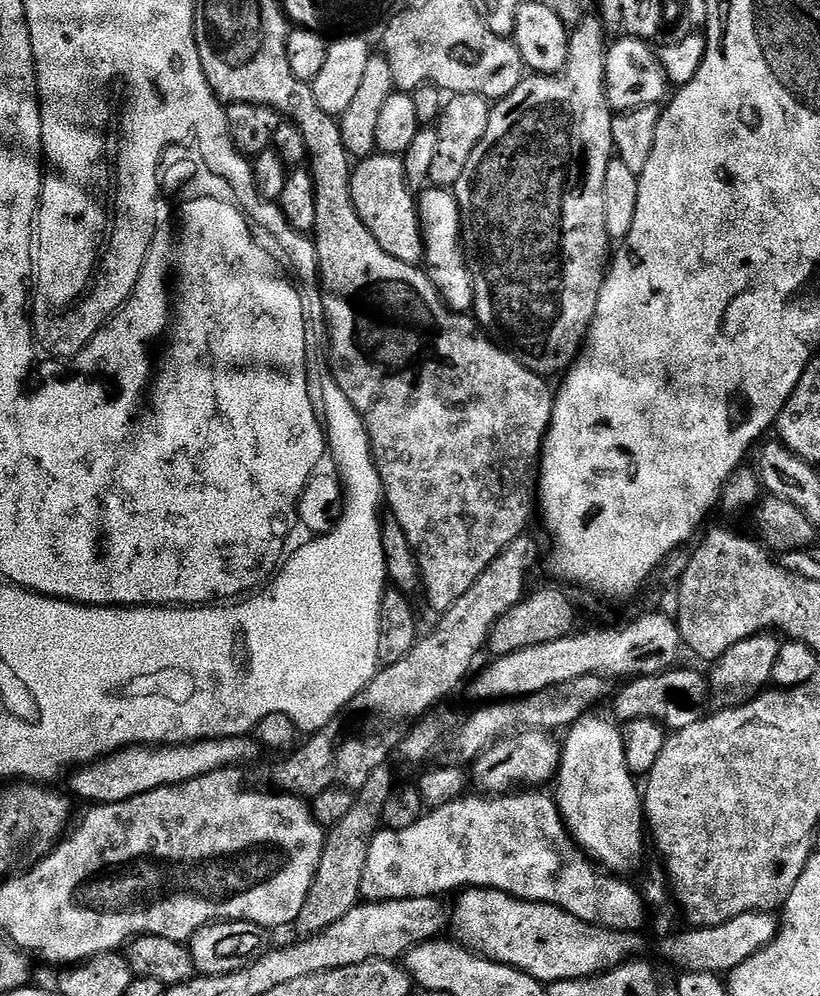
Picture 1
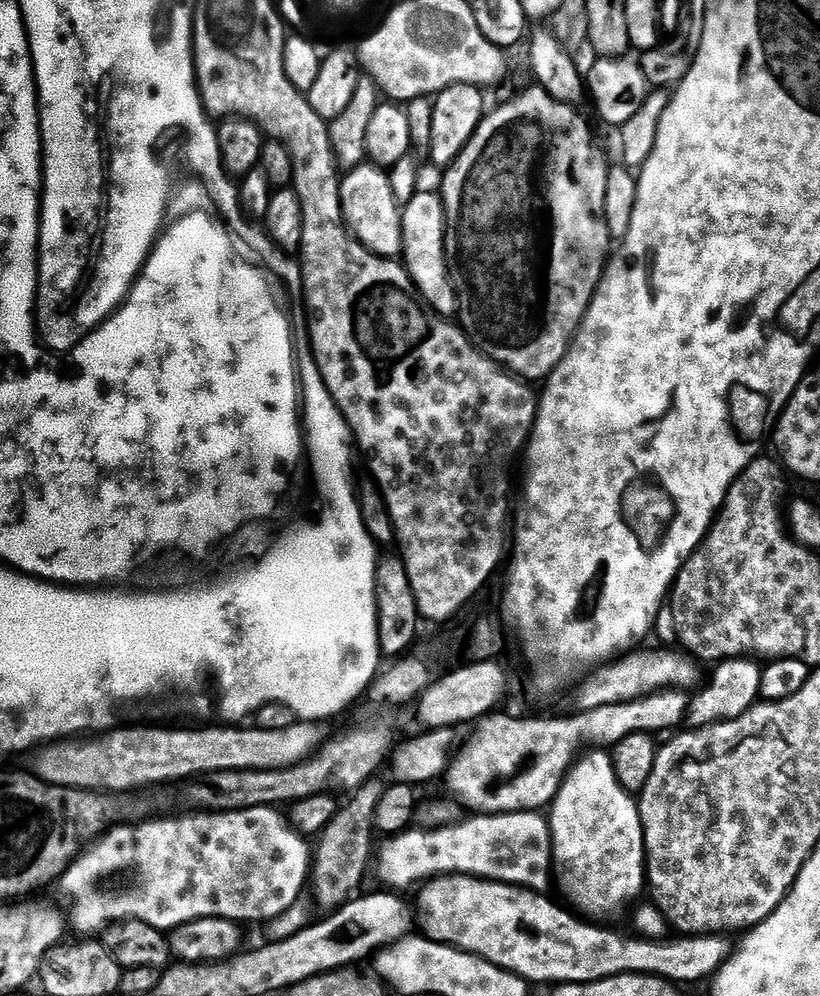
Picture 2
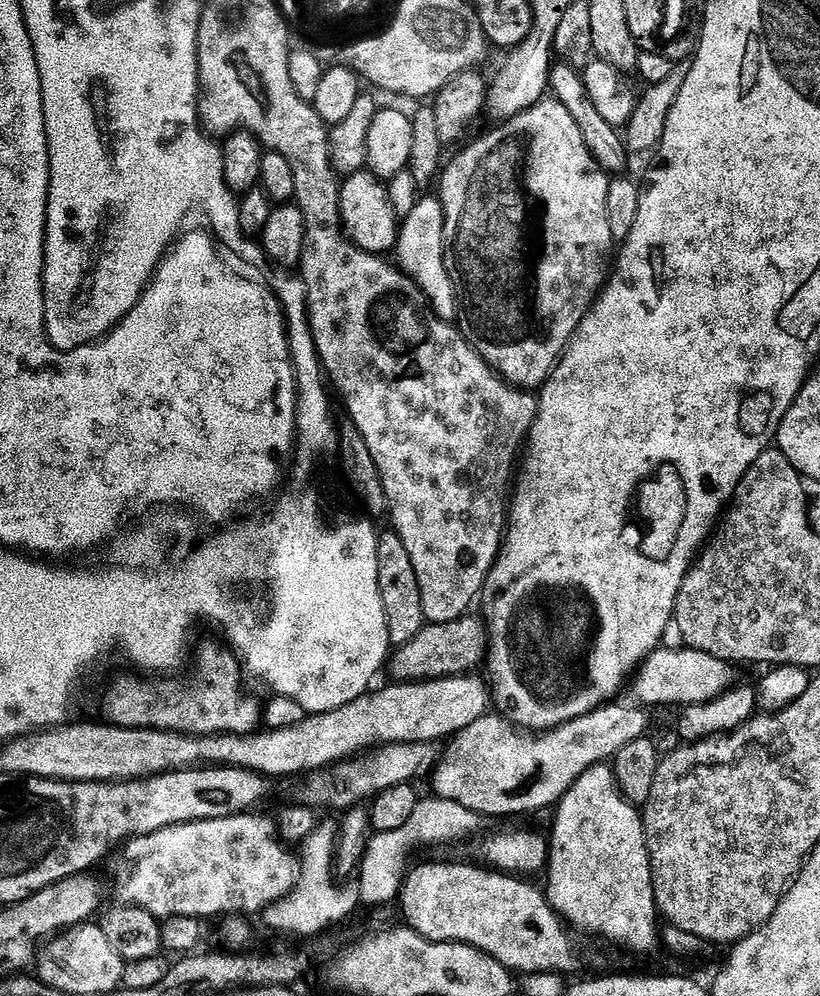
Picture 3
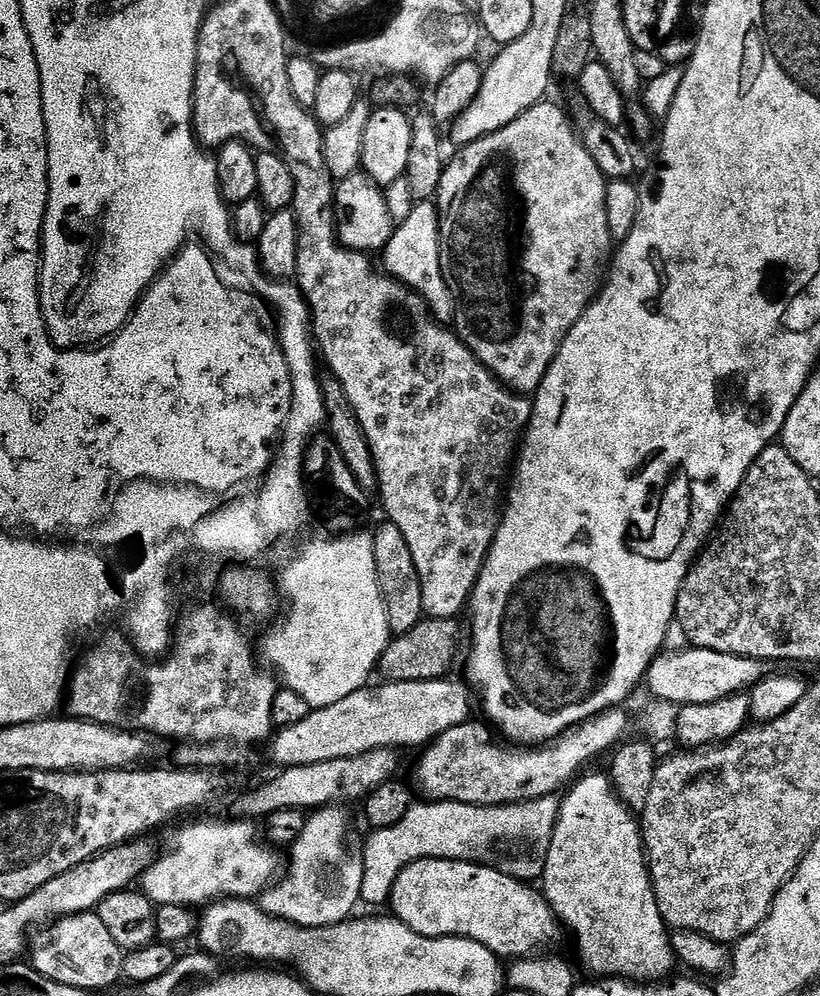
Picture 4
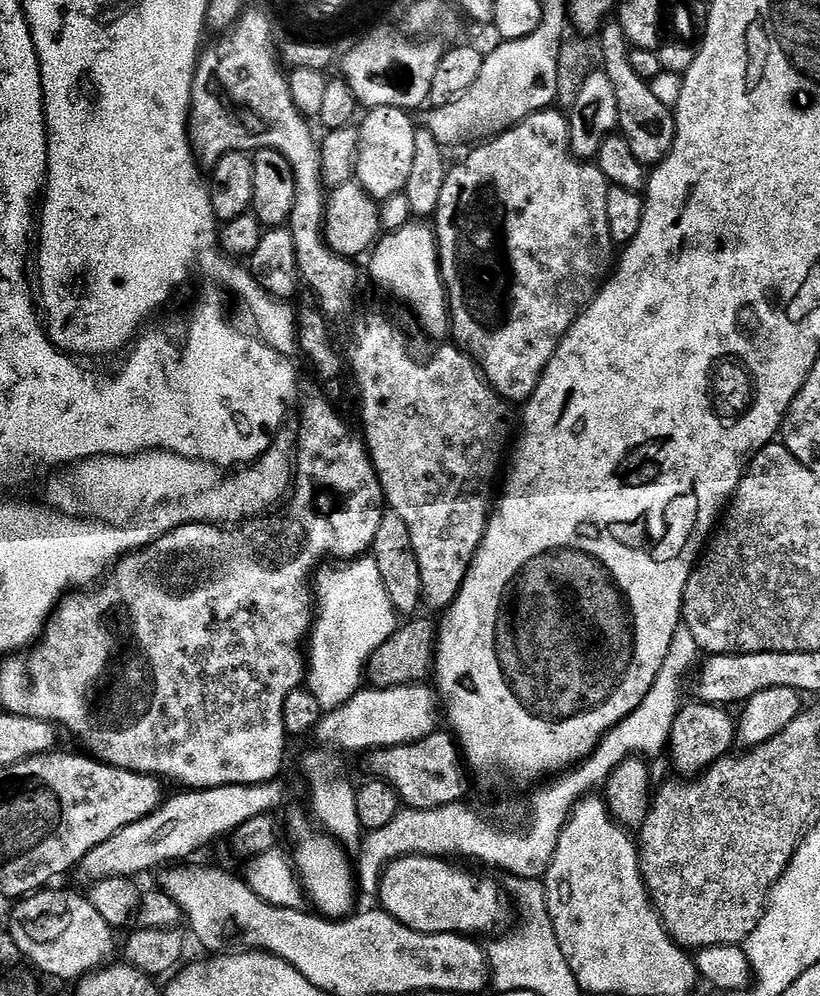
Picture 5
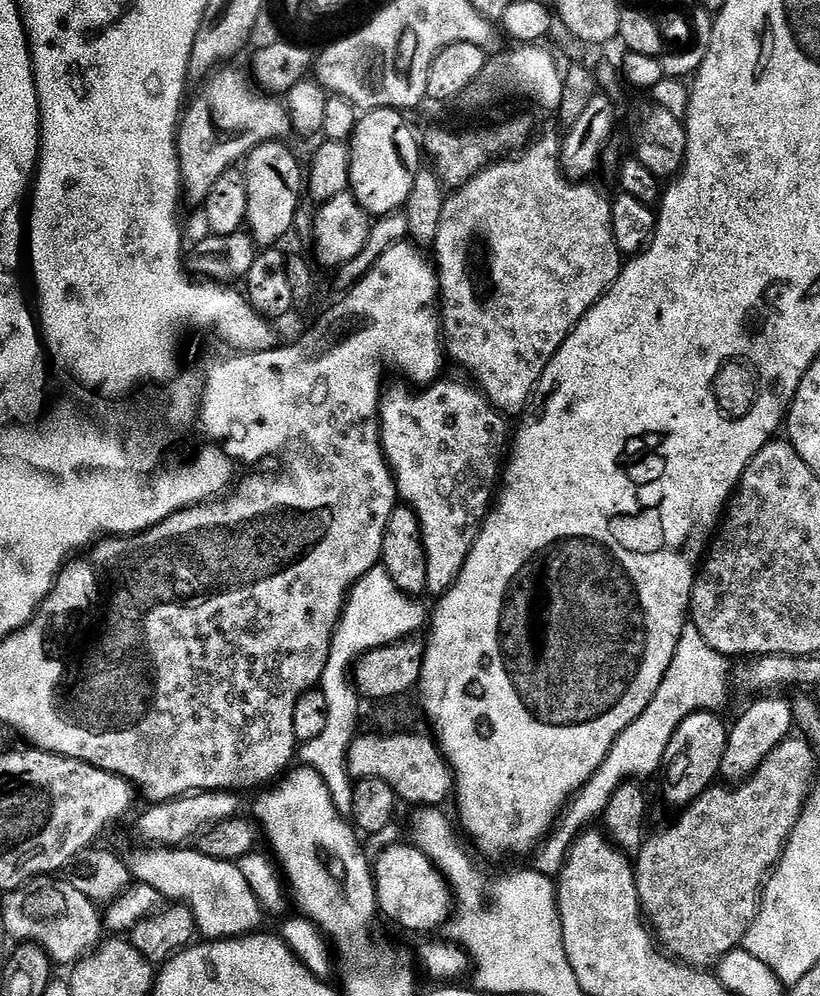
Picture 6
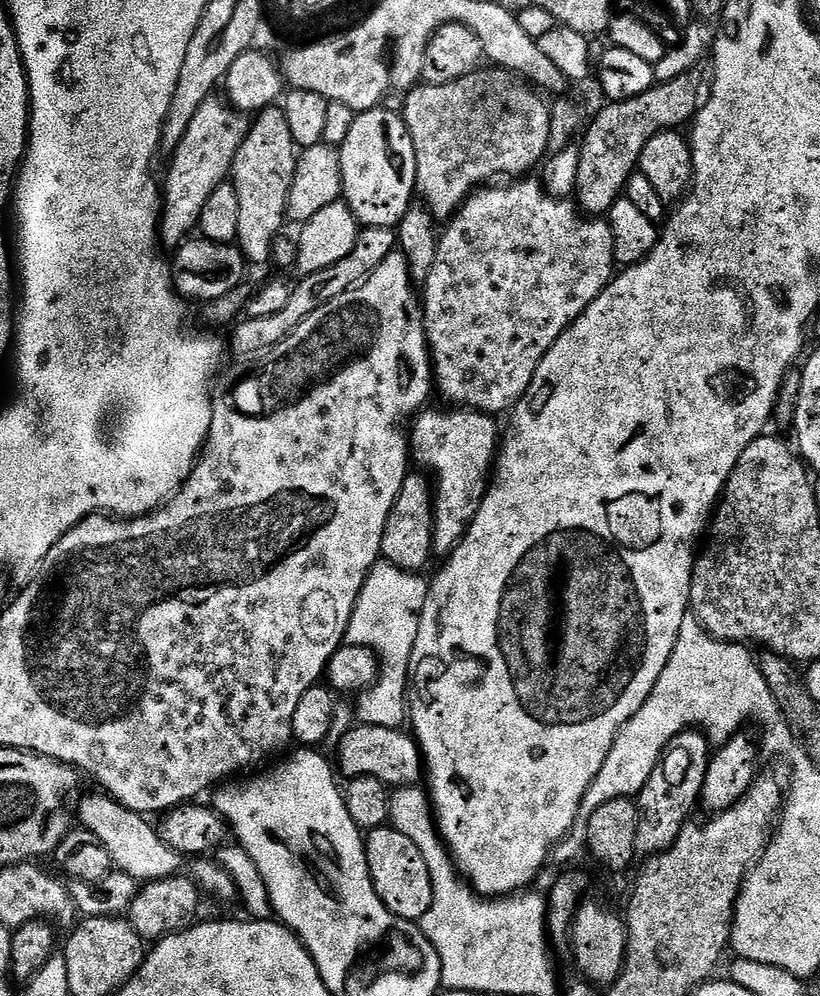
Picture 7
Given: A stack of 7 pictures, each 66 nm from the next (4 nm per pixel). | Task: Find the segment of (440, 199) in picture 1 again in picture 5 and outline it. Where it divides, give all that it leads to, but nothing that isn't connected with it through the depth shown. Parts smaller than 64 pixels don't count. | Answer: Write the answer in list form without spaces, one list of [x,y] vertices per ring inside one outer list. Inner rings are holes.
[[[409,222],[404,228],[381,235],[371,249],[372,261],[368,264],[368,272],[382,291],[397,296],[402,303],[412,307],[426,335],[447,337],[450,332],[450,313],[448,294],[444,290],[444,280],[440,277],[440,254],[433,229],[423,226],[420,222]]]

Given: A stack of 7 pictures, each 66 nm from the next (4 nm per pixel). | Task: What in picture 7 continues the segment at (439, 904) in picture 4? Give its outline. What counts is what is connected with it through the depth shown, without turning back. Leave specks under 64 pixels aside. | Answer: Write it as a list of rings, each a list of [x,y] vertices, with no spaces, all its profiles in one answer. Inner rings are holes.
[[[382,825],[371,829],[365,839],[365,853],[375,892],[394,915],[409,922],[419,918],[432,900],[432,883],[418,846],[396,828]]]

